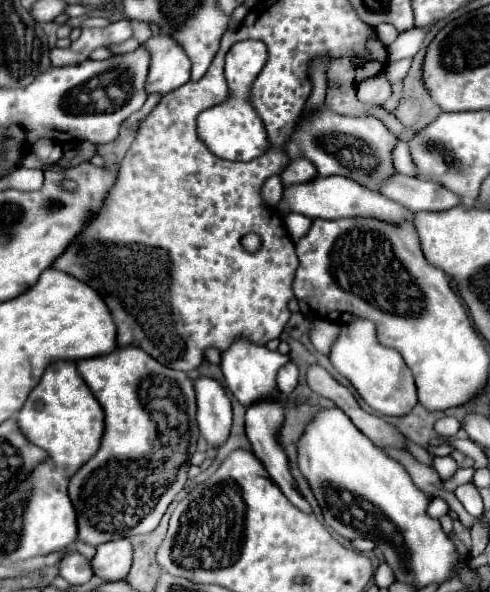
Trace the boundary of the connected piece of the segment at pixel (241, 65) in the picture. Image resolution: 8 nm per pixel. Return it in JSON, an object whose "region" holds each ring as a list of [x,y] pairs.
{"region":[[[245,40],[238,42],[226,54],[226,80],[230,90],[230,100],[204,110],[198,114],[198,138],[206,144],[212,154],[218,154],[226,160],[250,162],[270,150],[270,140],[266,136],[264,124],[258,116],[254,116],[249,96],[252,83],[267,61],[268,51],[266,45],[258,40]]]}

